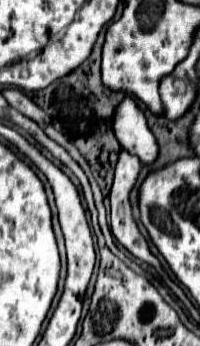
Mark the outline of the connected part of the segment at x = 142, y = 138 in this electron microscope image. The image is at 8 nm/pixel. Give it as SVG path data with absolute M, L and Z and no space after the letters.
M130 96L120 102L112 120L116 138L130 154L138 156L144 164L152 164L158 158L158 142L150 132L144 114L138 110L136 102Z

